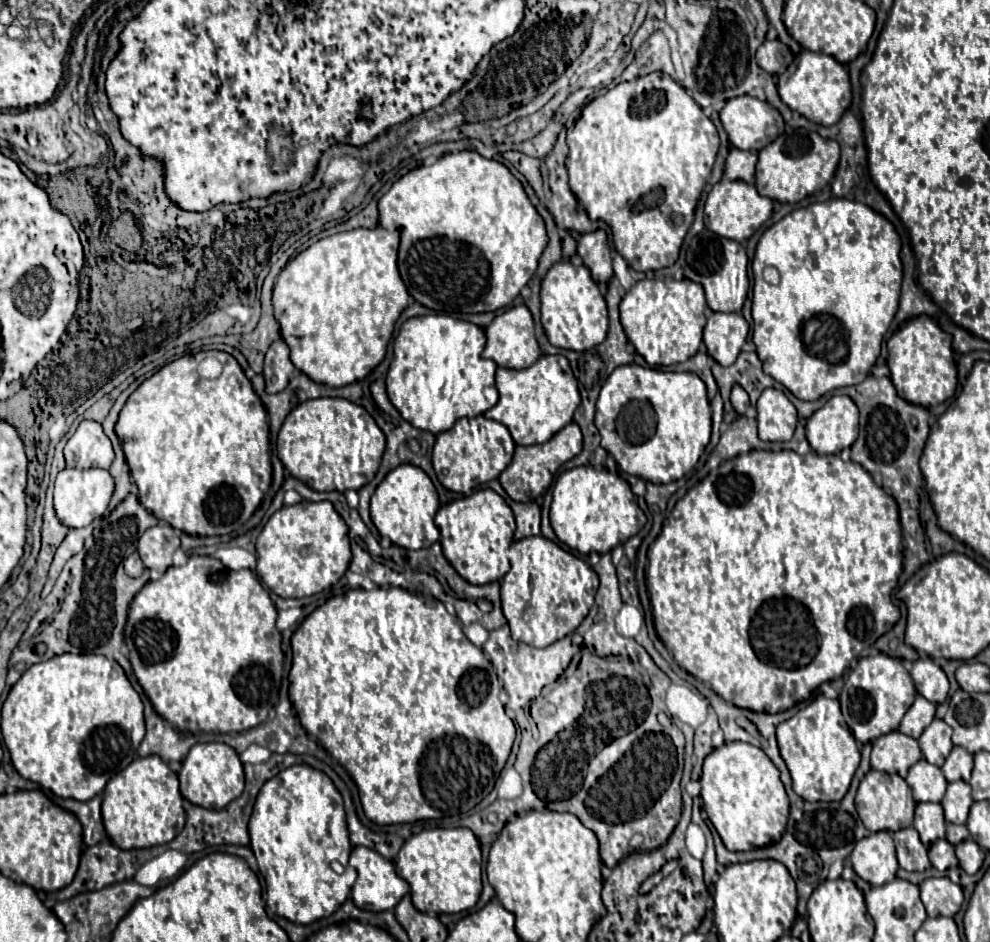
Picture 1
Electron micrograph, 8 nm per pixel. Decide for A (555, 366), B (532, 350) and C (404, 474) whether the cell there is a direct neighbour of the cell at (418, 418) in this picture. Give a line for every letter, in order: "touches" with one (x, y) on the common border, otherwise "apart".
A: touches (497, 391)
B: touches (483, 350)
C: apart

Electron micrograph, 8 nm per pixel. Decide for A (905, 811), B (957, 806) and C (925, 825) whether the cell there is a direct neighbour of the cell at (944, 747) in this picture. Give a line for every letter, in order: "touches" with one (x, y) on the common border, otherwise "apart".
A: apart
B: apart
C: apart

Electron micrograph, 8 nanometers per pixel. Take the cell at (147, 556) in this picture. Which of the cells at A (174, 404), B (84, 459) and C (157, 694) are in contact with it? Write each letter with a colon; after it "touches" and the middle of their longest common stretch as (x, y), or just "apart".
A: touches (171, 526)
B: apart
C: touches (165, 570)

